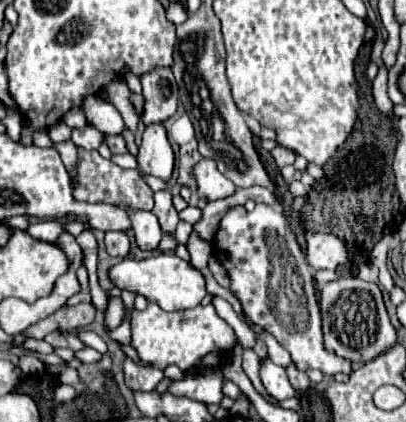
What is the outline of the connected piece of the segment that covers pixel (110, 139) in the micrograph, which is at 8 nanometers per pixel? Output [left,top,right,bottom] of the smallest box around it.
[104,135,128,153]

